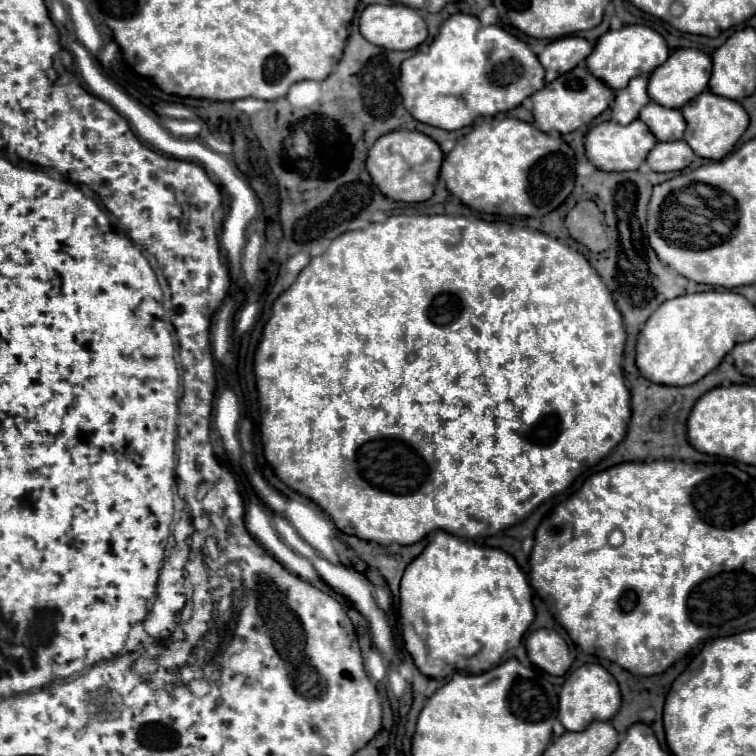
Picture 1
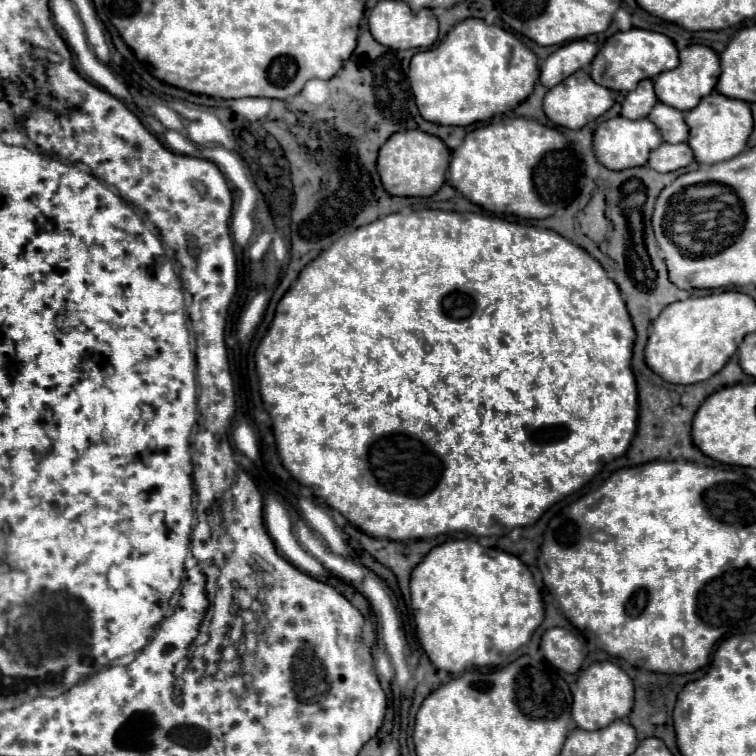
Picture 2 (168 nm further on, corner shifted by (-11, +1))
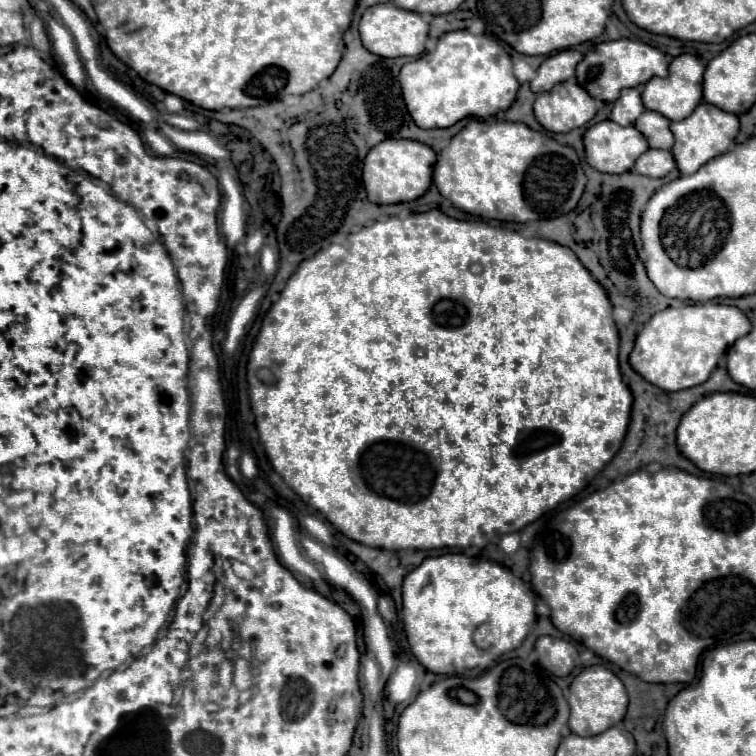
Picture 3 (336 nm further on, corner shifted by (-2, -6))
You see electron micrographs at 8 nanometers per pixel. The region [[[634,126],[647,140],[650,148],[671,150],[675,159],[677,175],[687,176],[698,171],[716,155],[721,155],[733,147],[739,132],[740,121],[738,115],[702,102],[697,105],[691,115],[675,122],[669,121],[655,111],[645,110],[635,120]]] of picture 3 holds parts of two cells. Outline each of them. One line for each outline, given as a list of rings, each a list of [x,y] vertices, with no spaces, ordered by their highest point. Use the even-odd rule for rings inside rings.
[[[702,102],[685,119],[672,122],[670,128],[675,140],[670,150],[674,155],[677,175],[687,176],[698,171],[716,155],[721,155],[733,147],[739,132],[740,121],[738,115]]]
[[[645,110],[641,116],[635,120],[634,126],[647,140],[650,148],[670,150],[675,144],[674,135],[670,128],[672,121],[655,113],[655,111]]]

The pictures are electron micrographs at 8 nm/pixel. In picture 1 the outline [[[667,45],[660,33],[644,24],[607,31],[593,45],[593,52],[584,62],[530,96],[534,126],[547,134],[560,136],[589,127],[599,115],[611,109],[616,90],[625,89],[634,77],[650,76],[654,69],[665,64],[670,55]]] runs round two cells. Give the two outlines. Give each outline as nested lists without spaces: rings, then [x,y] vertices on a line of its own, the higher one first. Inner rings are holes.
[[[644,24],[625,25],[621,29],[609,30],[599,37],[593,52],[585,60],[586,69],[598,81],[603,81],[613,92],[625,89],[634,77],[650,76],[650,73],[665,64],[670,49],[666,40],[657,31]]]
[[[586,62],[545,84],[540,91],[530,96],[534,126],[547,134],[565,136],[567,133],[587,128],[603,112],[611,109],[614,92],[603,81],[598,81],[586,69]]]

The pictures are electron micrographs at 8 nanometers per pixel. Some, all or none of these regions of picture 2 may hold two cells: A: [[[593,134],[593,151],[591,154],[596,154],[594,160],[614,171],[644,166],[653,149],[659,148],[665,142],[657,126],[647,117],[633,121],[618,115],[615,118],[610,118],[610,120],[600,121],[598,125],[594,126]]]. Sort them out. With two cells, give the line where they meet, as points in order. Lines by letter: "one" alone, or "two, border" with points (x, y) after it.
A: one

